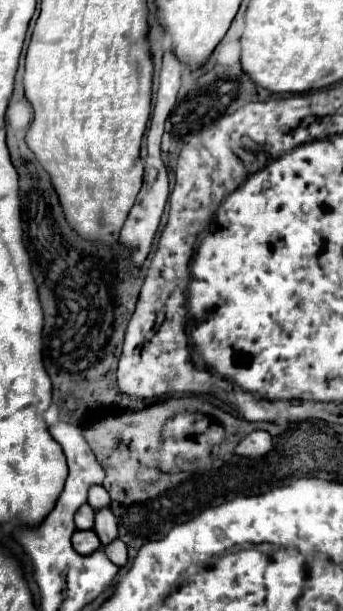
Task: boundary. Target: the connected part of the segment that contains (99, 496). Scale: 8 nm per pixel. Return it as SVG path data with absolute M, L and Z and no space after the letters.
M93 484L93 486L89 488L89 500L87 500L87 502L91 504L93 510L95 510L95 508L103 508L103 504L109 504L107 490L105 490L103 486L99 486L99 484Z

